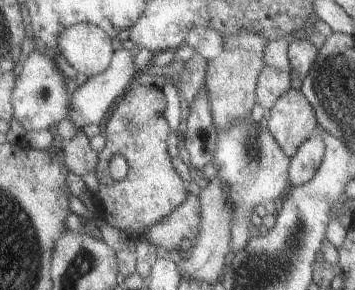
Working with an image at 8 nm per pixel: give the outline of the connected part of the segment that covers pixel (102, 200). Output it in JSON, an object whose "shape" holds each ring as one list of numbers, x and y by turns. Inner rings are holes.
{"shape":[[136,84,115,104,104,124,107,147,99,153,100,191,94,201,100,211,119,212,121,217,126,216,126,223,124,219,118,219,116,223,122,223,120,227,128,233,136,231,144,235,152,226,170,218,190,198,189,183,178,173,168,149,168,139,173,132,166,119,166,107,168,97,160,85],[122,151,128,157,130,173,124,181,118,181,110,175,110,163]]}

